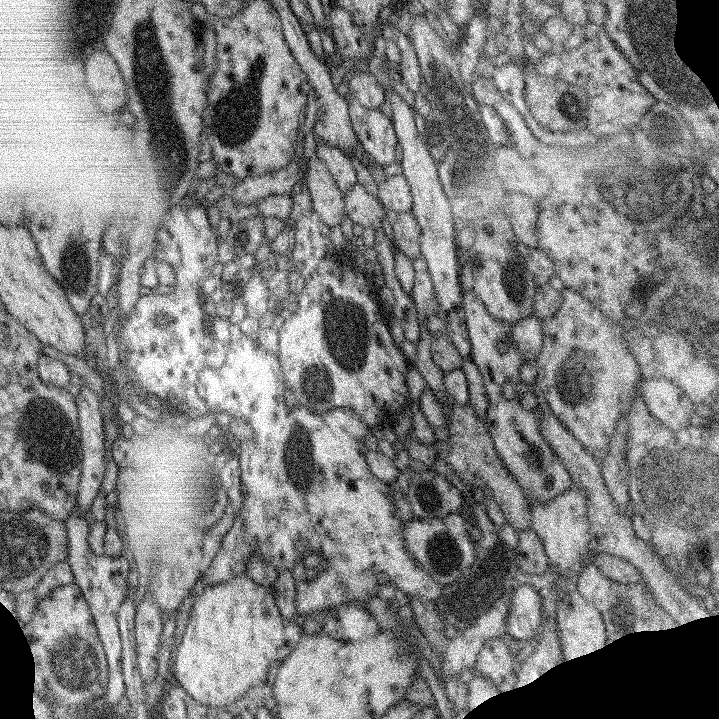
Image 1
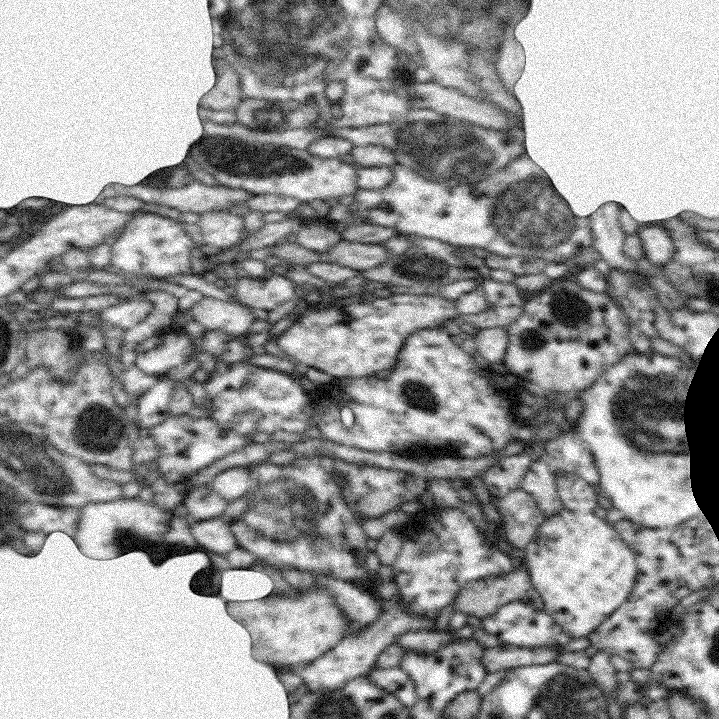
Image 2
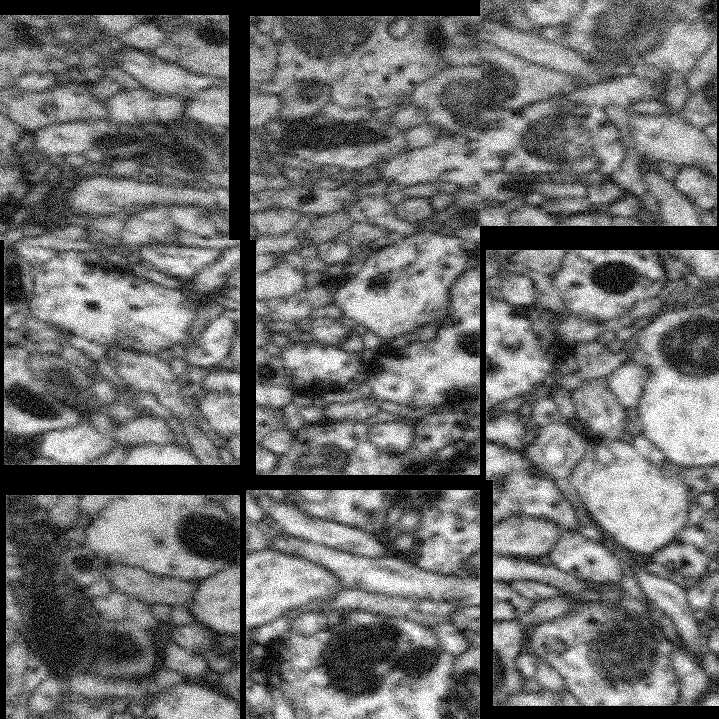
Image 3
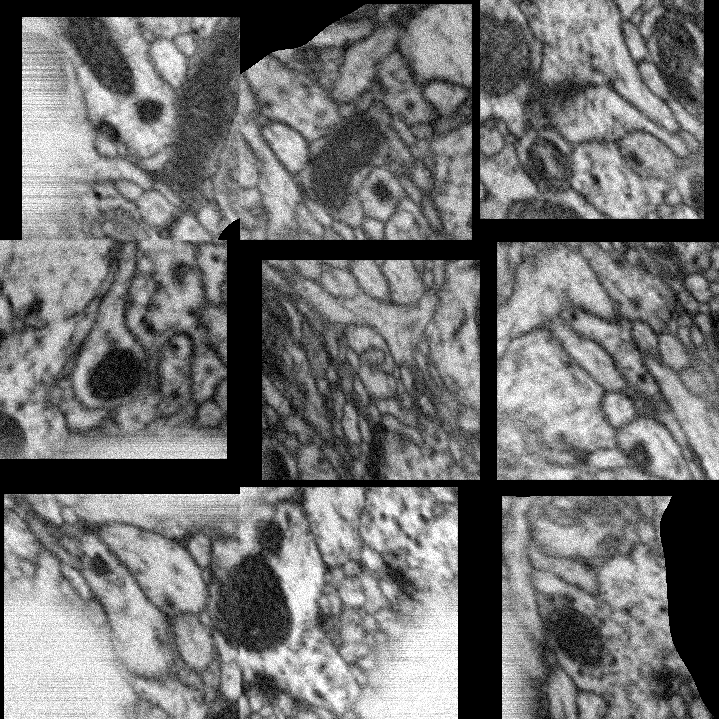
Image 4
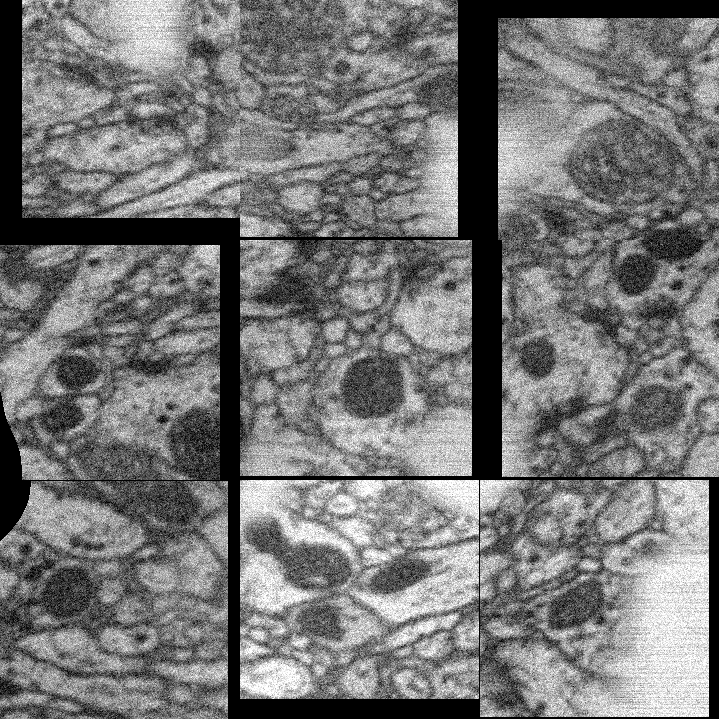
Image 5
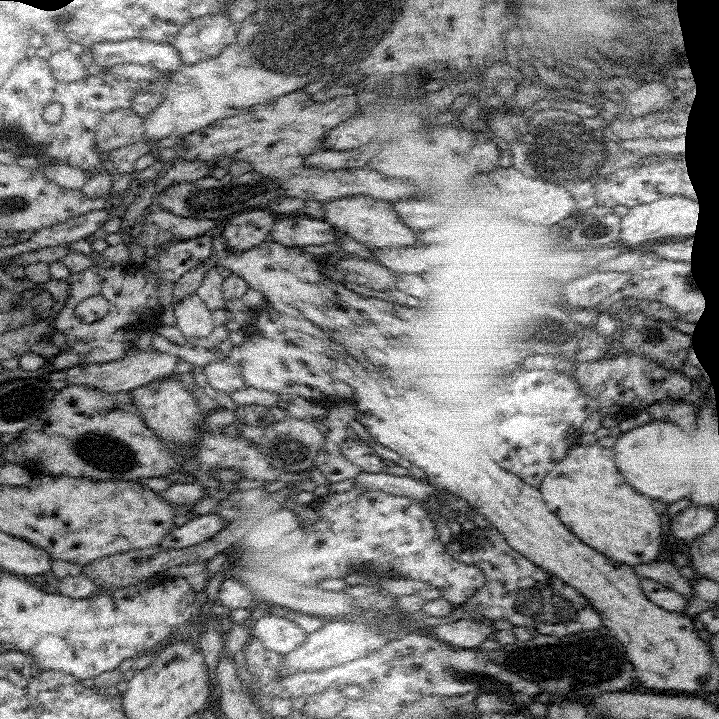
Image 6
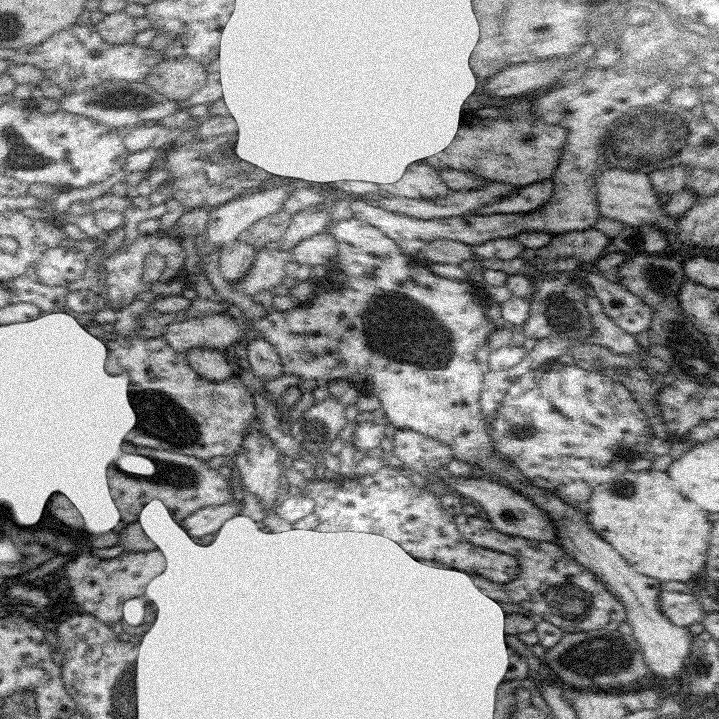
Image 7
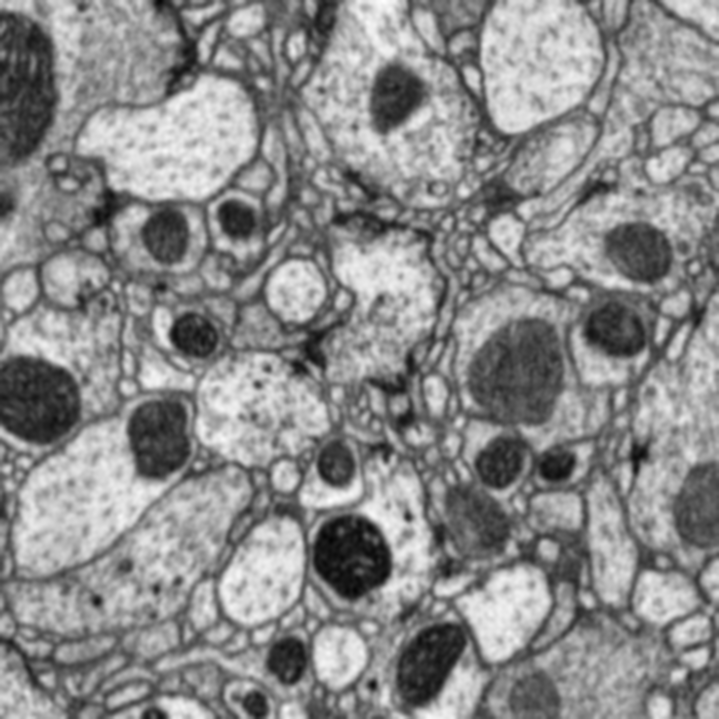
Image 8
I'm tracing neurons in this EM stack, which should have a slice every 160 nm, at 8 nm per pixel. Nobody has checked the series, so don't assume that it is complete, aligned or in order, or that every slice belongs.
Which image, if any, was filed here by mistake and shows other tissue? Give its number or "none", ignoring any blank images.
8

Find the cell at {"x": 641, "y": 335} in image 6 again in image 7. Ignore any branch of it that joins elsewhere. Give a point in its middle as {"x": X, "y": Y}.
{"x": 687, "y": 350}

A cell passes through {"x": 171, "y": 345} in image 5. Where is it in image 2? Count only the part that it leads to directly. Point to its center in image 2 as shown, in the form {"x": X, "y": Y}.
{"x": 124, "y": 316}

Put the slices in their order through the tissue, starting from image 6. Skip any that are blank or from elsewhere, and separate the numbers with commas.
6, 7, 4, 1, 3, 2, 5

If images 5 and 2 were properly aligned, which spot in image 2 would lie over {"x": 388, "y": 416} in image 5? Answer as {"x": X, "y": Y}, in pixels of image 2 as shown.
{"x": 265, "y": 404}

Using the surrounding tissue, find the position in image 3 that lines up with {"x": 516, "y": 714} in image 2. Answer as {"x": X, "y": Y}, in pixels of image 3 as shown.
{"x": 572, "y": 648}

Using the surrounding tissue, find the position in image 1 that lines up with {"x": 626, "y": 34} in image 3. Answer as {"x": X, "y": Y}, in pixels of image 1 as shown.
{"x": 658, "y": 483}

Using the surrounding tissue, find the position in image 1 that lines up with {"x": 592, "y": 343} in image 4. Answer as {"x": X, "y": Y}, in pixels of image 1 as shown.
{"x": 536, "y": 425}

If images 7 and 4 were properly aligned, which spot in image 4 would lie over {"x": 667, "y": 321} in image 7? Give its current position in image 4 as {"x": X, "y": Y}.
{"x": 353, "y": 155}

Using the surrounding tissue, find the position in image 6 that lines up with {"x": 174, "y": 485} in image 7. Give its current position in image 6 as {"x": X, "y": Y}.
{"x": 123, "y": 519}

